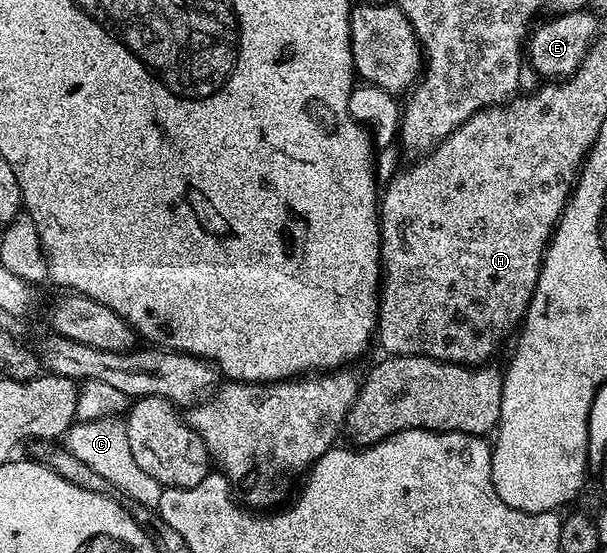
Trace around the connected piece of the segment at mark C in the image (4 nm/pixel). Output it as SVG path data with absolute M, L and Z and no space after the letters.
M115 416L96 421L76 422L66 433L66 447L78 460L88 465L88 468L103 476L104 480L108 480L115 491L118 489L124 495L134 498L133 501L139 506L158 506L164 488L133 459L123 419Z

